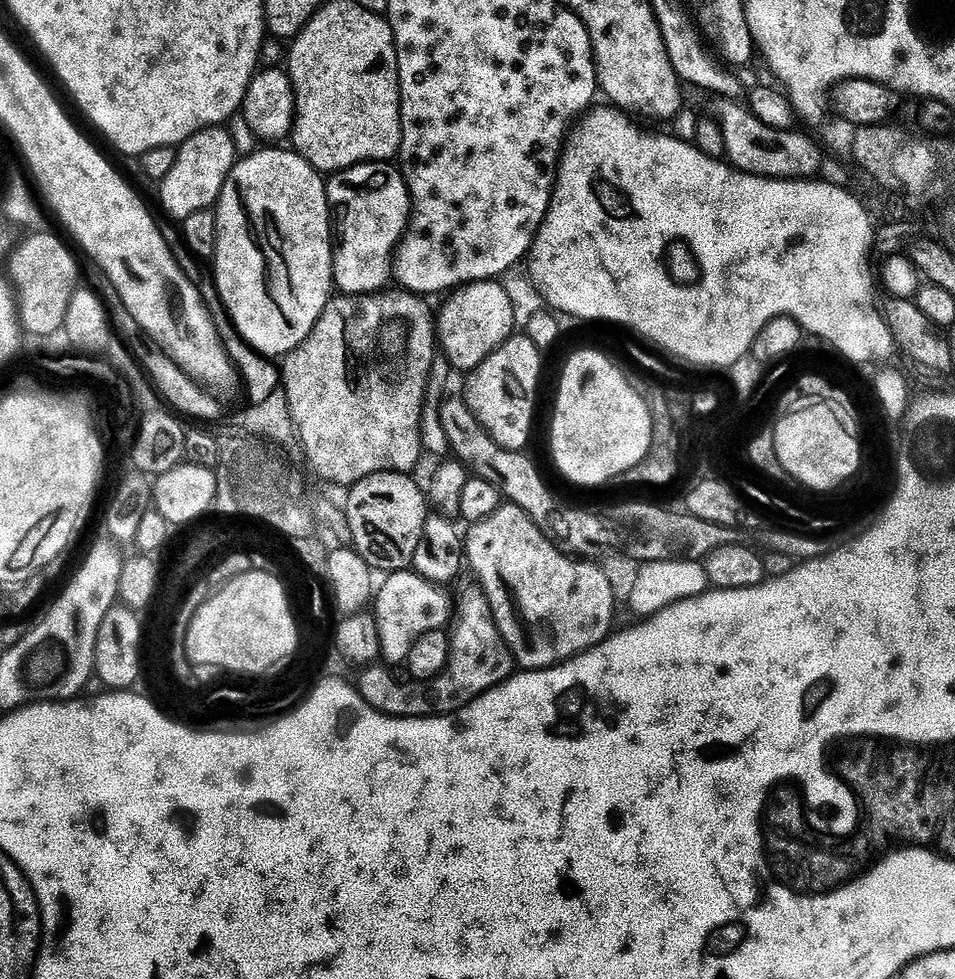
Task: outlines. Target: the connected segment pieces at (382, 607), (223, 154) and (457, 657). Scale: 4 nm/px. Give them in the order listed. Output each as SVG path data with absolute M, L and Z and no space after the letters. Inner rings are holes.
M415 570L394 572L385 575L383 580L384 585L381 588L379 585L374 592L374 615L380 639L380 656L388 659L389 665L403 665L418 638L428 632L439 632L449 627L453 619L452 600L444 593L447 591L441 585L432 583Z
M227 127L203 128L176 148L170 174L166 174L166 178L158 184L161 206L176 222L190 218L190 214L198 214L198 210L211 209L220 199L222 186L226 186L226 178L232 173L237 159L236 143Z
M476 583L475 586L470 586L470 590L462 590L462 600L464 600L464 615L455 621L454 627L464 628L466 626L466 636L460 640L459 630L458 636L450 636L452 646L448 665L454 666L454 670L446 670L450 674L450 678L454 678L456 682L448 688L440 679L438 682L430 680L430 686L424 685L423 682L403 685L404 692L408 697L420 701L415 712L417 717L426 715L451 716L452 713L460 712L467 706L465 697L468 697L468 704L474 702L484 692L490 691L494 686L498 686L503 680L507 680L509 676L513 675L514 657L512 651L508 649L508 643L502 638L496 620L492 617L492 607L483 588L479 583ZM476 632L480 634L480 640L476 640L478 638ZM426 692L432 692L432 694L426 694Z

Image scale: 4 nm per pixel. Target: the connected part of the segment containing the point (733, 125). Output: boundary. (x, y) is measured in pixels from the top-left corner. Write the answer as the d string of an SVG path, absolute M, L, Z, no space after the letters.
M720 98L716 102L714 120L726 142L726 160L731 167L752 176L768 176L772 180L816 178L821 175L824 156L810 137L797 130L766 126L766 122L752 113L751 107L744 105L743 108L742 103L735 99Z

